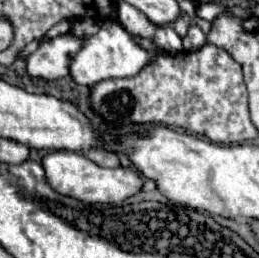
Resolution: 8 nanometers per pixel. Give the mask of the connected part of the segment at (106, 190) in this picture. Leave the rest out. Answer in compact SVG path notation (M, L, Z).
M53 151L41 159L41 165L45 169L47 183L59 195L69 195L83 203L121 203L141 189L141 177L133 169L125 169L125 167L105 169L89 161L83 153Z

